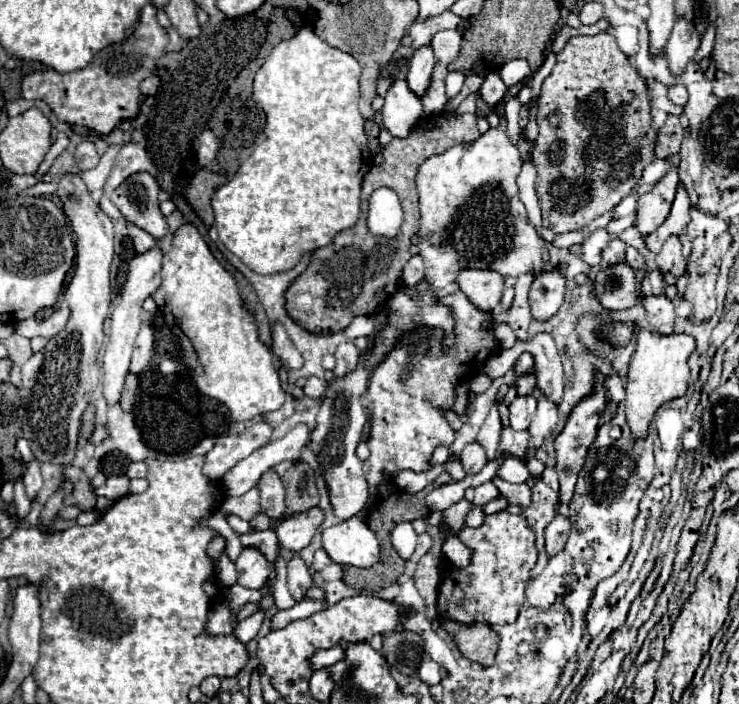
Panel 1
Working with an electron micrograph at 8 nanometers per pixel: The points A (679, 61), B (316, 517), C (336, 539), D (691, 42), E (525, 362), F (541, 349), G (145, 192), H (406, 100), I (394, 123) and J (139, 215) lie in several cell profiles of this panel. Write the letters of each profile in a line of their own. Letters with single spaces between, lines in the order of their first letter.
A D
B
C
E
F
G J
H I

